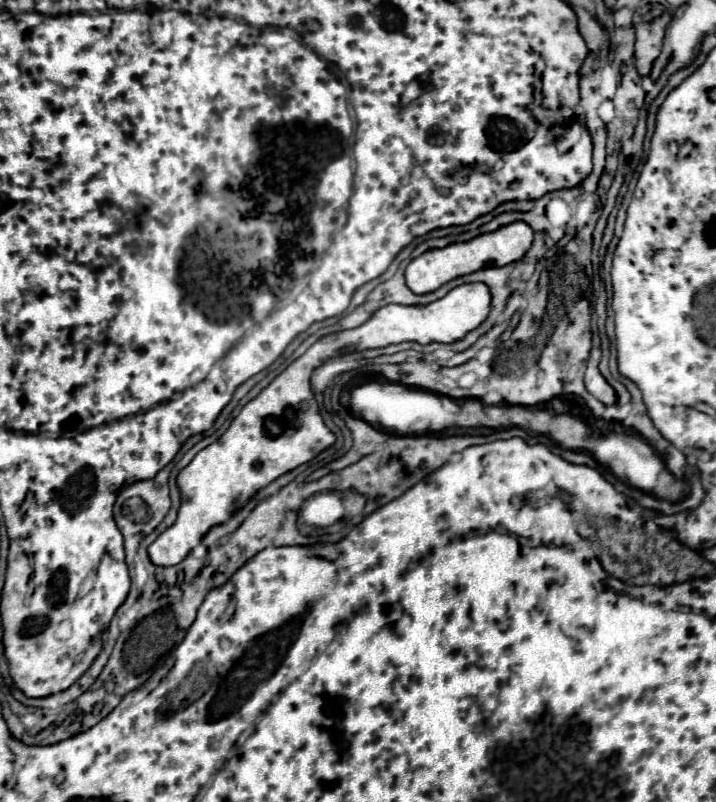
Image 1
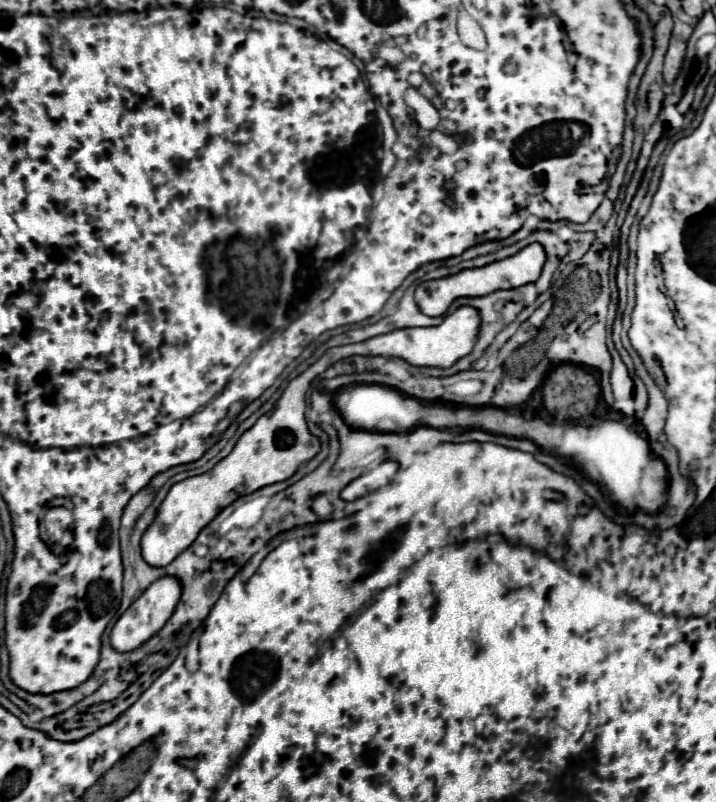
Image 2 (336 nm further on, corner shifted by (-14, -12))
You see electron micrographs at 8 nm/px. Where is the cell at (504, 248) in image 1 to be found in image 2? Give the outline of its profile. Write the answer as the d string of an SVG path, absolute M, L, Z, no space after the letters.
M531 243L525 249L521 249L519 253L489 263L485 267L475 267L475 269L463 269L455 275L443 277L443 279L433 279L433 281L423 281L421 285L417 285L415 289L415 301L419 305L419 309L429 315L429 317L439 317L443 315L449 305L457 299L457 297L481 297L481 295L489 295L497 289L515 289L527 283L535 283L541 275L545 263L545 249L539 243Z

